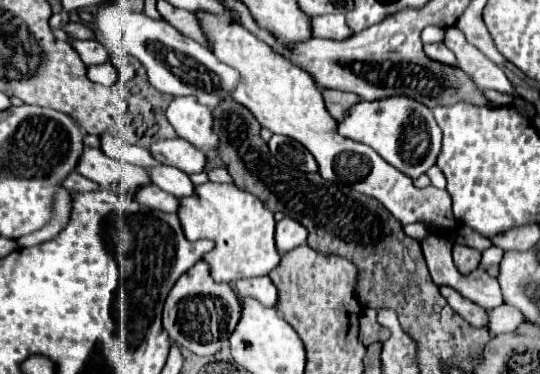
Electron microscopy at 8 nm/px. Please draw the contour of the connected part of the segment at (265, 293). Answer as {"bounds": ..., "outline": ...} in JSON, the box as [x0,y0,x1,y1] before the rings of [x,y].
{"bounds":[235,277,277,307],"outline":[[[253,277],[253,279],[239,279],[235,283],[241,297],[257,297],[265,307],[275,307],[277,303],[277,289],[269,277]]]}

